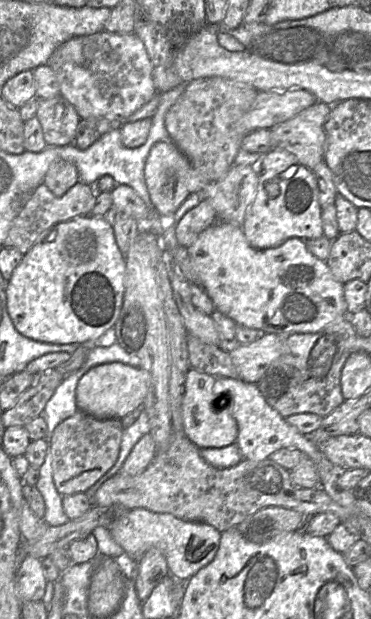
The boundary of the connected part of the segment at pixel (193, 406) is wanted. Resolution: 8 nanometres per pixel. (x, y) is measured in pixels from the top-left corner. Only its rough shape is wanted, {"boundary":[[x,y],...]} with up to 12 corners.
{"boundary":[[190,368],[184,435],[199,449],[236,442],[232,398]]}

